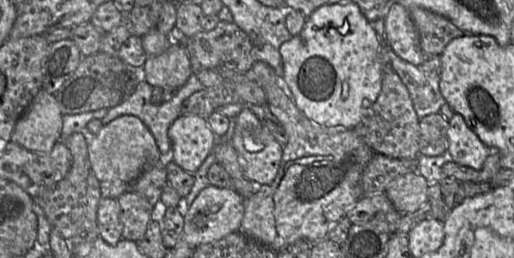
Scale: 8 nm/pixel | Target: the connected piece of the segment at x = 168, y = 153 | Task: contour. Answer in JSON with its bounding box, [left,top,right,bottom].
[101,74,204,165]

